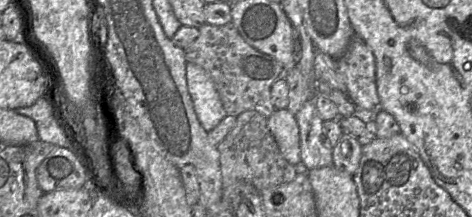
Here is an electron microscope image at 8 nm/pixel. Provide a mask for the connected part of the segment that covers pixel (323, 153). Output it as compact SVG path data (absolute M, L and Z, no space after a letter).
M315 96L310 98L303 107L295 114L300 133L300 157L301 163L307 170L332 165L332 147L327 146L324 138L323 120L319 116L315 106Z

